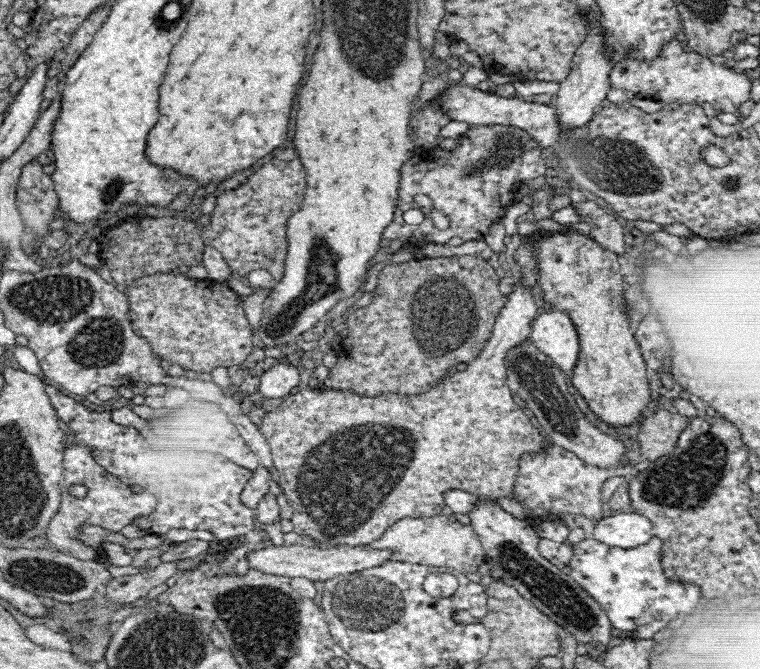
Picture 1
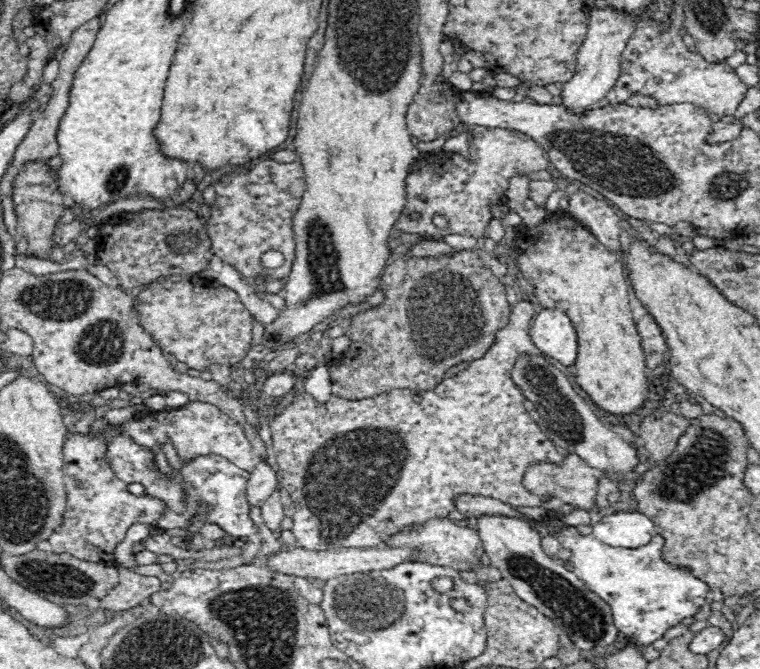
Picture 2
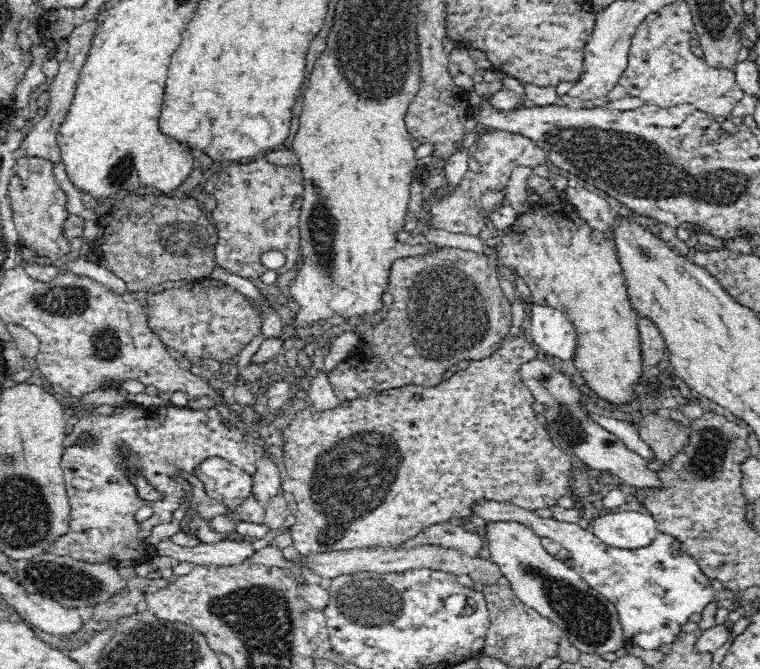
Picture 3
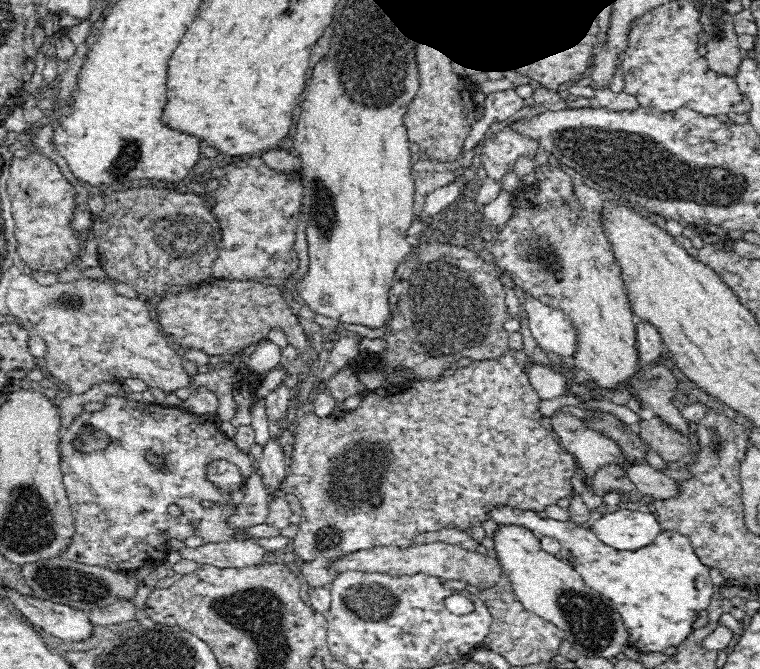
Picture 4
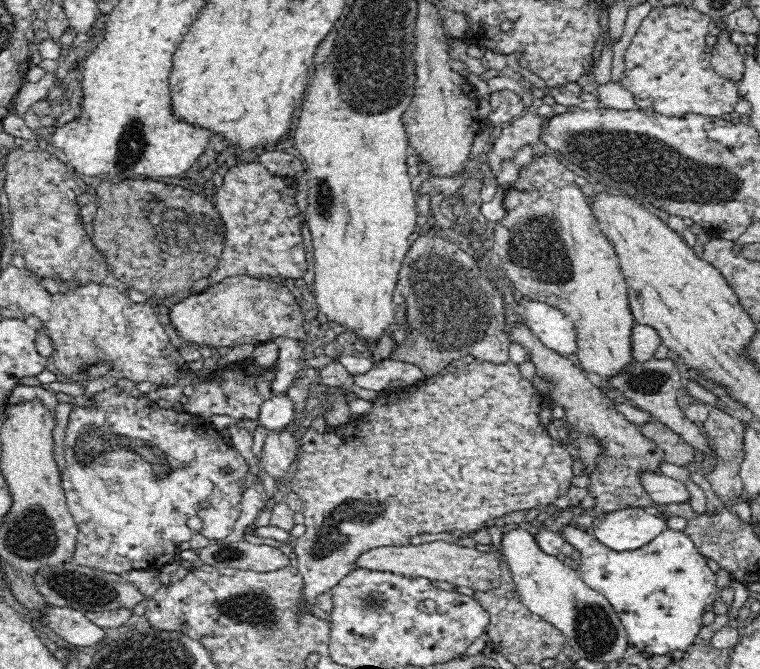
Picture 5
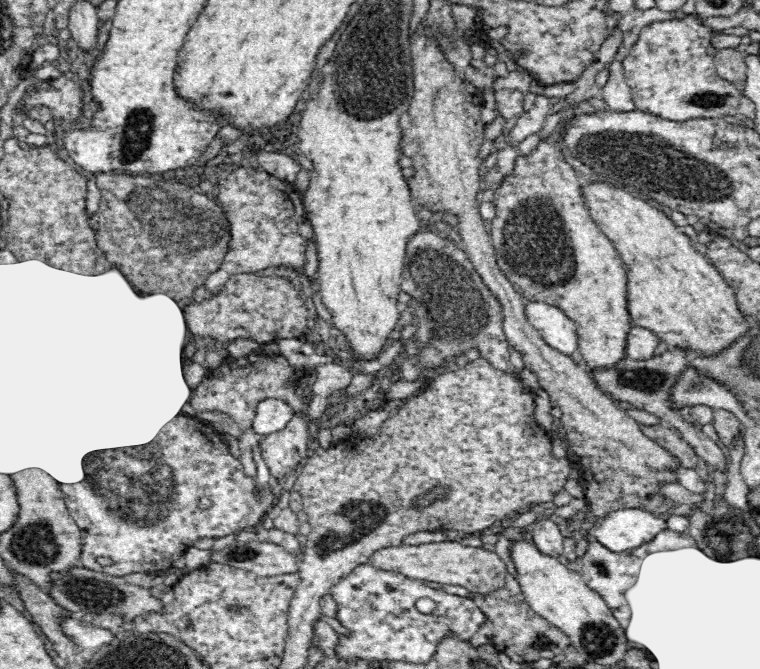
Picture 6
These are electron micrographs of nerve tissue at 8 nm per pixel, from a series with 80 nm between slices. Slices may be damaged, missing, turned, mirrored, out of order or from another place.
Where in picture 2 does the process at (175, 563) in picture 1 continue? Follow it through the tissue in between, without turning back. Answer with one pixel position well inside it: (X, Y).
(133, 588)

